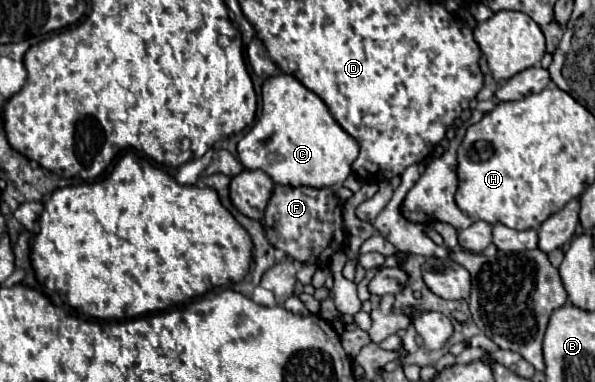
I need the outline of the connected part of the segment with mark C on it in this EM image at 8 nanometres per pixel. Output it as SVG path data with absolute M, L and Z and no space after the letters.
M279 73L263 83L261 101L261 117L237 143L243 167L261 169L273 179L273 183L293 187L333 187L349 177L351 163L355 161L355 155L359 155L359 143L335 123L327 105L313 91L293 75Z

